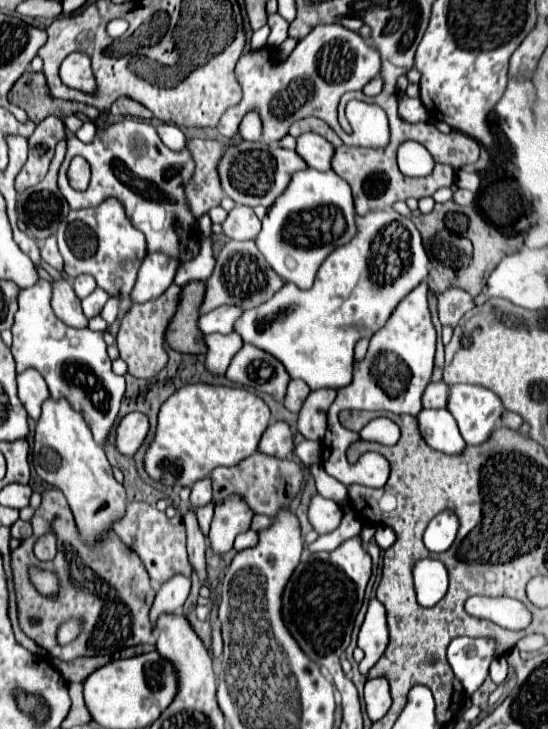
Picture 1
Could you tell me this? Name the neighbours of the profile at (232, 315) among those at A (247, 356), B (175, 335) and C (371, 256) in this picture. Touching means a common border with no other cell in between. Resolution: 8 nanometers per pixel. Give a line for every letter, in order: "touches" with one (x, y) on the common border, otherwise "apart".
A: apart
B: touches (198, 325)
C: touches (238, 319)

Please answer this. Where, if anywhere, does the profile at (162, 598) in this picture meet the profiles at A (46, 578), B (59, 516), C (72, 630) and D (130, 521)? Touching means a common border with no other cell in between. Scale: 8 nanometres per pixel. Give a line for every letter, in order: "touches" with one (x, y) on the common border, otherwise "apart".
A: apart
B: touches (151, 608)
C: apart
D: touches (172, 576)

